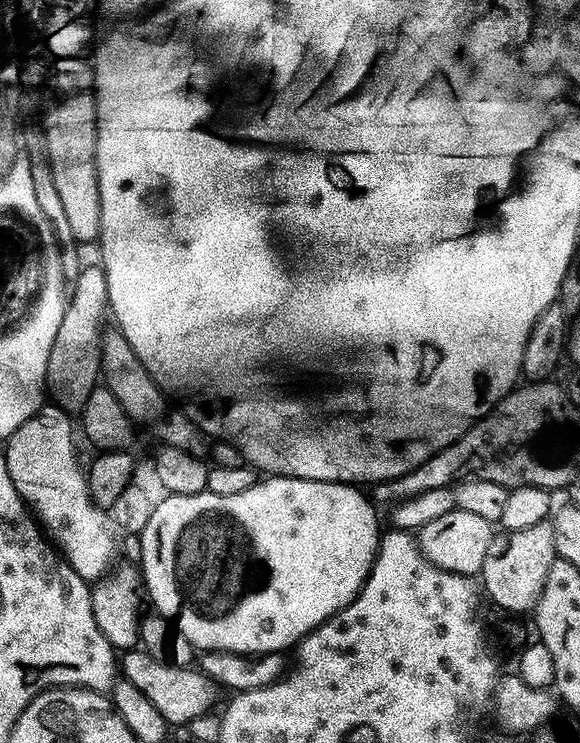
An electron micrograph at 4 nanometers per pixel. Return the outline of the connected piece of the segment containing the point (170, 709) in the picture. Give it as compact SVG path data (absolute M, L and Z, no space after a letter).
M128 650L123 653L118 668L123 677L132 682L154 704L169 726L188 724L191 720L198 719L203 712L211 710L212 703L216 700L217 685L196 666L174 666L155 660L149 652Z

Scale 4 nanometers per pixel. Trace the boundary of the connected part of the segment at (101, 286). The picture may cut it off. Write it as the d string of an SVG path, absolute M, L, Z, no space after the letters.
M99 263L83 265L76 280L72 282L67 304L65 305L62 323L54 336L47 359L45 391L51 401L65 412L76 414L84 408L86 400L96 387L100 374L99 345L102 337L100 324L103 316L109 311L108 287L105 272Z

